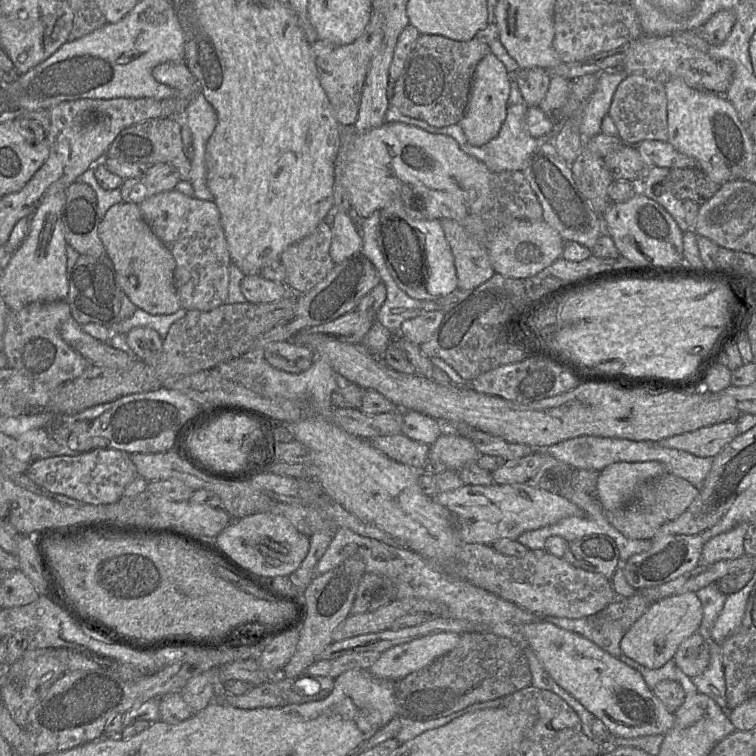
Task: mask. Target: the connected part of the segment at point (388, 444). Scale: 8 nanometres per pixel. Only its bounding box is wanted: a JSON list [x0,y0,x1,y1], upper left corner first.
[369,434,430,470]

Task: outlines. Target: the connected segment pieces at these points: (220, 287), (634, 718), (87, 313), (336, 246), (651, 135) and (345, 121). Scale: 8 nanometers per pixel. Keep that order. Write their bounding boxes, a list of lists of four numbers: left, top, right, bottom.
[[139,189,231,311],[523,621,674,738],[65,253,122,328],[329,206,363,265],[608,75,668,146],[311,8,383,128]]

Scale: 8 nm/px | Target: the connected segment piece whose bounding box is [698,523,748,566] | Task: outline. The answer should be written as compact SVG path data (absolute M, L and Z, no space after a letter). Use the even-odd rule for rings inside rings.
M741 523L710 538L702 548L698 565L707 566L721 560L732 560L743 556L743 543L747 530L748 523Z

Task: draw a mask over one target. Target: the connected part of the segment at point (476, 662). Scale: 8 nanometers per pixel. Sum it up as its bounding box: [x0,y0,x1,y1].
[396,632,531,720]

